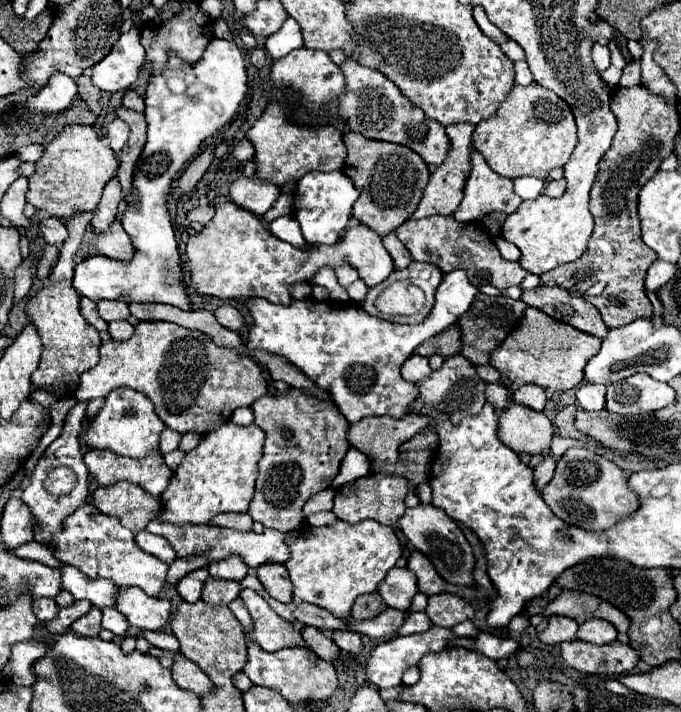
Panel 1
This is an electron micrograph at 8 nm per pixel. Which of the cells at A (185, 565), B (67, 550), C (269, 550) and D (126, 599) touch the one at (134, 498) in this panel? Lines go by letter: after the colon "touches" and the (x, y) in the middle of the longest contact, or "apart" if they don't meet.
A: apart
B: touches (111, 515)
C: touches (151, 519)
D: apart

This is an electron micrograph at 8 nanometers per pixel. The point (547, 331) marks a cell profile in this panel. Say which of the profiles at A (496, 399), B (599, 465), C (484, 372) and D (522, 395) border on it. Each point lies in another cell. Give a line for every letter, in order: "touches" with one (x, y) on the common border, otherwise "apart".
A: touches (506, 387)
B: apart
C: touches (497, 370)
D: touches (529, 383)

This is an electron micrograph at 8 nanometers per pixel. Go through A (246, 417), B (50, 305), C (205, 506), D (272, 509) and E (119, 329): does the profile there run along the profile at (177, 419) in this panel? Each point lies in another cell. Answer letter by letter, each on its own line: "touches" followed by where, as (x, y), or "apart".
A: touches (237, 409)
B: touches (88, 369)
C: touches (215, 429)
D: touches (258, 398)
E: touches (125, 339)

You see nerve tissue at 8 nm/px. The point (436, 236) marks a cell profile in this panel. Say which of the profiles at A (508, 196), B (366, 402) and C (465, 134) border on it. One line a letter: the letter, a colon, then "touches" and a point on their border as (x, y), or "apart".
A: touches (463, 222)
B: touches (459, 270)
C: touches (431, 215)

